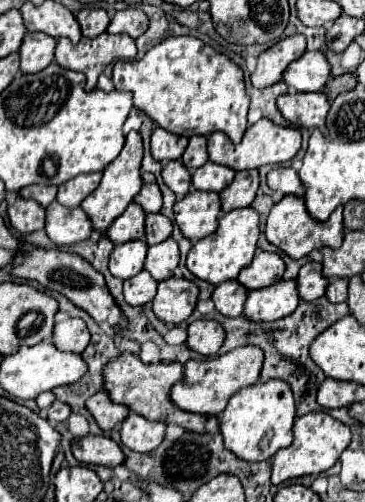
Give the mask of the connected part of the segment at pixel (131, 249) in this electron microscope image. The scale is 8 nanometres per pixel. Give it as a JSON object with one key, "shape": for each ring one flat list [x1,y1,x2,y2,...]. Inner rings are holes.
{"shape":[[130,241,116,245,110,255,110,273,122,281,134,277,144,269,148,245,144,241]]}

